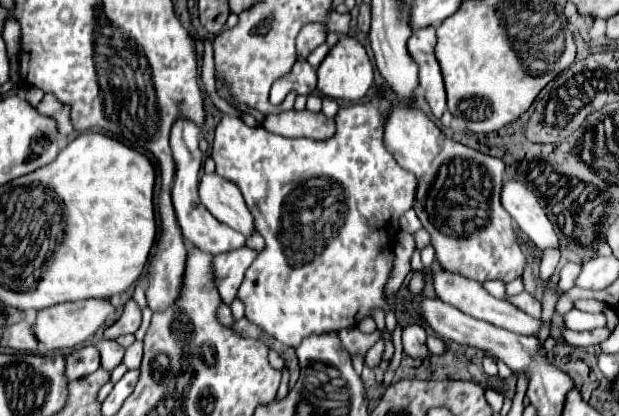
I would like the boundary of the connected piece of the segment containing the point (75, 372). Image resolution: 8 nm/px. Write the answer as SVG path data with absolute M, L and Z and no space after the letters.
M84 345L66 357L66 377L80 379L94 373L100 367L100 353L94 345Z

